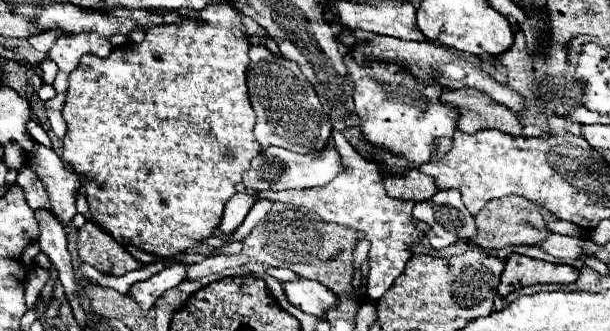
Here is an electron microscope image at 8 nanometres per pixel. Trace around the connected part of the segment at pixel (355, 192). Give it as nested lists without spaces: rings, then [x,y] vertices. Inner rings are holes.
[[[333,132],[335,148],[341,148],[341,158],[347,170],[339,174],[335,180],[321,188],[309,190],[287,190],[287,192],[261,192],[261,198],[289,202],[293,206],[303,206],[315,212],[323,222],[343,224],[357,232],[363,232],[371,242],[369,250],[369,280],[367,280],[367,296],[371,300],[379,300],[395,282],[395,278],[403,272],[405,262],[413,256],[413,244],[421,242],[427,236],[429,226],[425,222],[415,222],[411,210],[415,202],[411,200],[393,200],[383,190],[383,178],[379,174],[379,166],[367,158],[363,158],[339,132]]]

